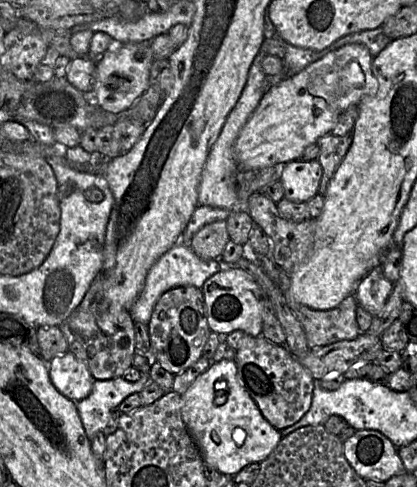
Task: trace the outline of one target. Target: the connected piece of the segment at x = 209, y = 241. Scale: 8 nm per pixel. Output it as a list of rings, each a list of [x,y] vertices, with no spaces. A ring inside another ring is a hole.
[[[227,220],[202,227],[192,238],[191,248],[203,260],[219,259],[230,241]]]

